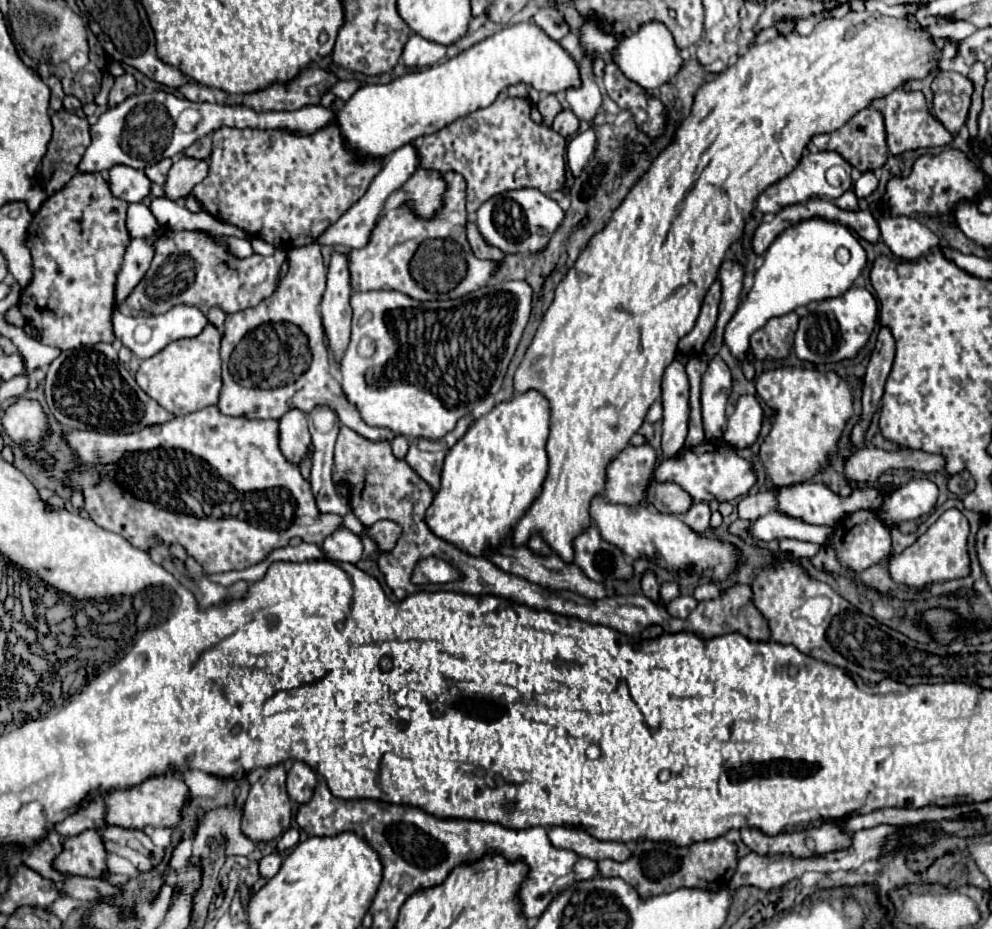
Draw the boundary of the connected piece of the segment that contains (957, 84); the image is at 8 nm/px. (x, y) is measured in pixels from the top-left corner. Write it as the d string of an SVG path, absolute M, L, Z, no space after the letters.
M939 71L933 79L933 113L949 133L959 133L969 115L973 83L957 71Z

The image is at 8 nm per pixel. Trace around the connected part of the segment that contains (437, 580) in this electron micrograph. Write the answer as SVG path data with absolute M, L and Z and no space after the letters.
M421 559L421 563L417 563L417 567L413 569L415 585L441 585L451 583L453 579L457 579L457 571L453 571L453 567L449 567L449 563L445 563L443 559Z

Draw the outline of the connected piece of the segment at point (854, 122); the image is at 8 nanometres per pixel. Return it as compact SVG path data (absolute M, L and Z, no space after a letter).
M867 107L867 109L859 111L841 129L835 129L831 133L815 135L813 143L815 143L815 147L819 151L837 151L843 159L847 159L861 173L881 169L887 163L887 157L889 157L887 135L885 135L885 121L883 121L883 115L877 109L873 109L873 107Z

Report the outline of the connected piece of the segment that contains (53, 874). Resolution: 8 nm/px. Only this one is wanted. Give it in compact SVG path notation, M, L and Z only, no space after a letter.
M53 829L47 833L47 837L41 843L33 843L33 847L29 847L25 851L25 859L23 863L37 871L41 877L45 879L53 879L55 883L63 881L63 873L55 871L51 867L51 861L55 859L55 855L61 851L61 835L57 835Z

